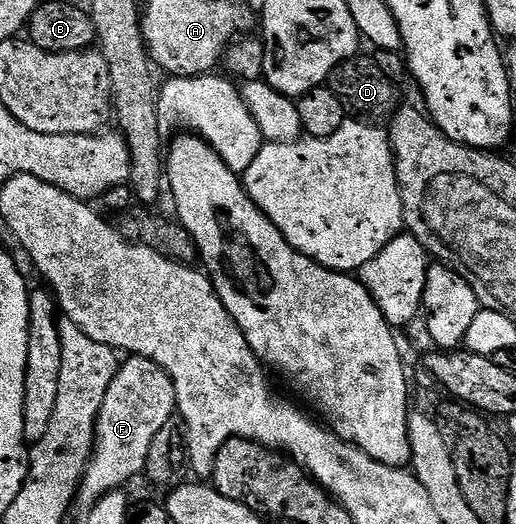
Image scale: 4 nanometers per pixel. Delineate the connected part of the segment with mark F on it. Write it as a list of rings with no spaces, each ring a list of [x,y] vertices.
[[[131,356],[120,365],[115,373],[113,384],[109,384],[109,392],[105,392],[105,404],[101,404],[99,415],[95,421],[95,446],[91,450],[91,459],[87,461],[87,469],[83,471],[83,483],[79,486],[78,505],[90,508],[114,490],[126,487],[130,478],[135,478],[147,469],[149,448],[153,448],[153,436],[161,432],[176,417],[175,389],[171,378],[151,358]]]

